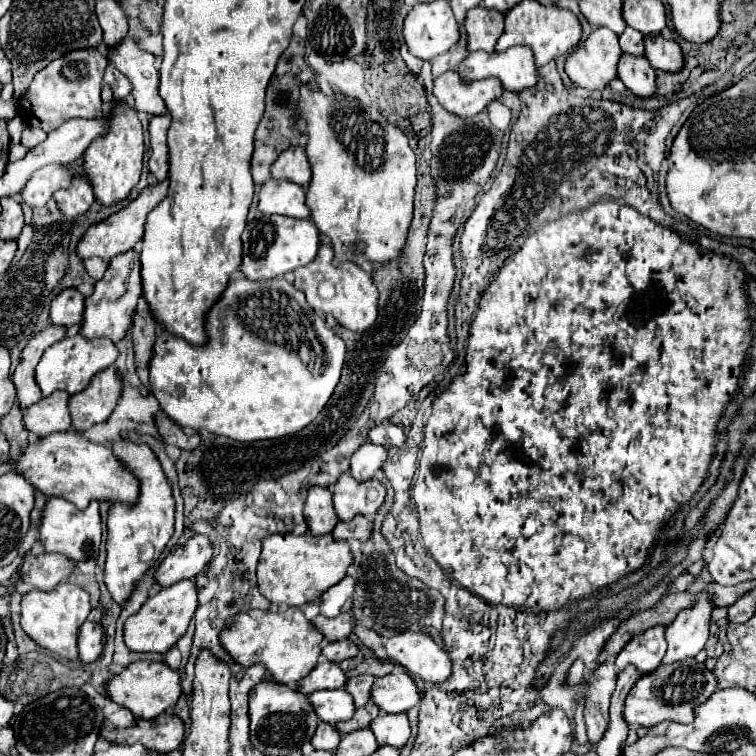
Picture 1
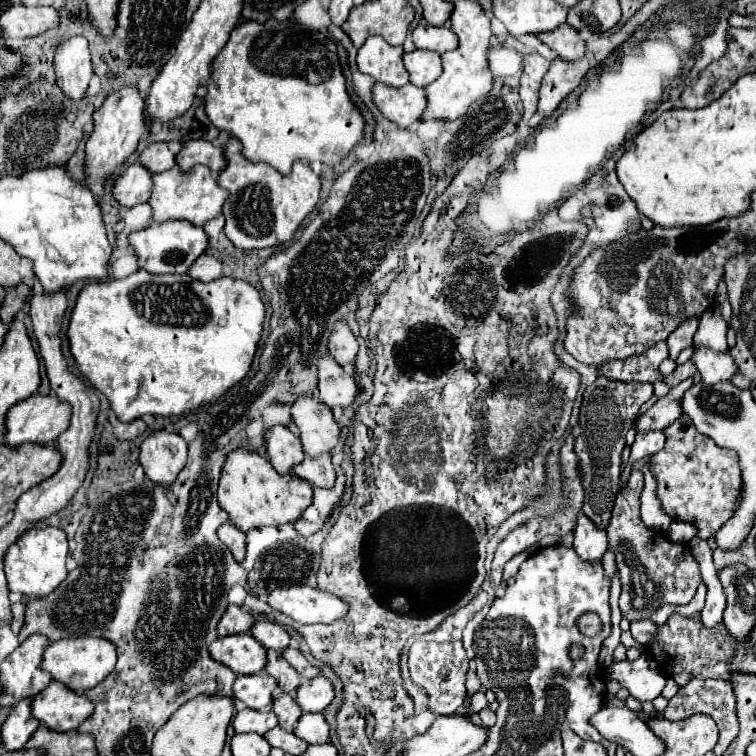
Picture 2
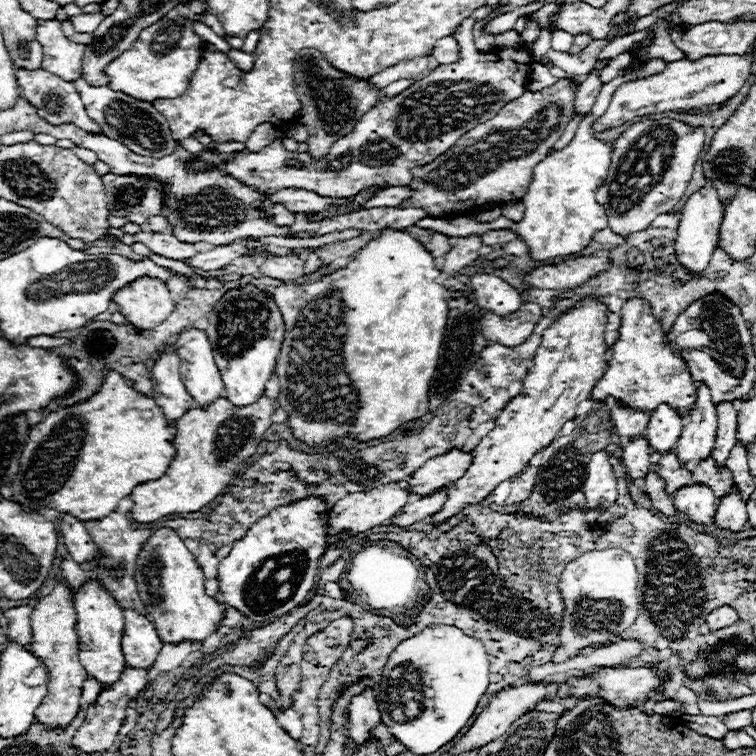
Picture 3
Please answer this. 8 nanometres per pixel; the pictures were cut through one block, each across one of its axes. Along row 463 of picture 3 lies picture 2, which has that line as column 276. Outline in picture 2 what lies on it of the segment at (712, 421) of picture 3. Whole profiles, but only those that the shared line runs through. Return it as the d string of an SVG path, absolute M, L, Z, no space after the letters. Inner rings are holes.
M260 672L252 676L240 676L238 682L234 684L234 698L238 698L252 710L262 710L272 706L276 688L278 682L270 674Z

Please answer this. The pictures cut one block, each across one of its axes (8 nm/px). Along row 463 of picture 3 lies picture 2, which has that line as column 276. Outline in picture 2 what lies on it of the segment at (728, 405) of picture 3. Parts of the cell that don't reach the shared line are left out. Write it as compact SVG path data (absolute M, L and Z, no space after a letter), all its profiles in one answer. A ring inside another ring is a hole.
M244 706L238 708L236 716L234 716L234 730L238 734L246 734L246 732L256 732L256 734L266 734L268 730L272 730L278 724L278 718L272 710L248 710Z

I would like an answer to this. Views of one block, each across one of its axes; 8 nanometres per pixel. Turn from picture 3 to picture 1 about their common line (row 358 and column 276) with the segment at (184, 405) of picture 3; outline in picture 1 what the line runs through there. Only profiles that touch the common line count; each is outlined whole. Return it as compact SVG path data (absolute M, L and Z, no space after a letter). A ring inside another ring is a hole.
M290 146L288 150L280 152L276 162L272 164L272 178L276 180L290 180L300 186L308 186L312 178L312 170L302 146Z

